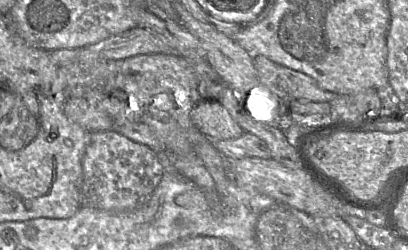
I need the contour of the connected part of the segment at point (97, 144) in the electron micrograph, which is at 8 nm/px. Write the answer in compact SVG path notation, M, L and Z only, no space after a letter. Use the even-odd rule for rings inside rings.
M114 129L92 132L82 160L82 179L78 186L81 208L118 212L141 207L159 184L164 170L161 154L136 143Z

